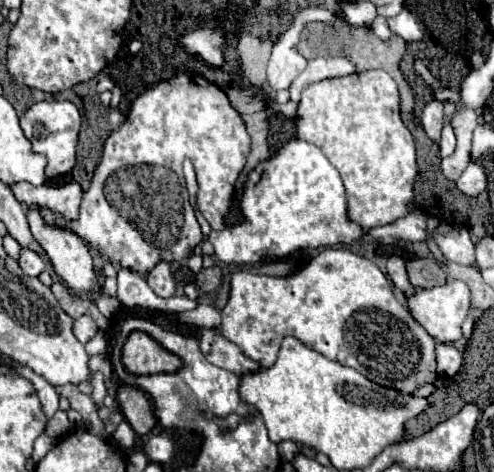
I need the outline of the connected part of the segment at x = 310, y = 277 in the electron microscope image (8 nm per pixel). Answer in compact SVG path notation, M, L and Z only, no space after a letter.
M324 248L316 258L310 260L306 268L284 278L236 272L232 276L230 300L222 310L220 332L238 344L248 358L256 360L264 368L274 364L284 336L296 336L312 350L324 354L328 360L354 368L370 382L404 394L412 394L420 386L436 380L434 338L408 314L404 304L396 298L386 274L380 272L380 268L370 260L346 248Z

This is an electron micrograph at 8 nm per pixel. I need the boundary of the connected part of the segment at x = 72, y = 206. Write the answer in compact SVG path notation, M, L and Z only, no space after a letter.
M18 182L18 184L10 184L10 190L22 204L46 206L46 208L54 210L56 214L62 214L68 222L78 218L82 188L76 182L58 186L58 188L46 186L46 184L32 186L30 182Z

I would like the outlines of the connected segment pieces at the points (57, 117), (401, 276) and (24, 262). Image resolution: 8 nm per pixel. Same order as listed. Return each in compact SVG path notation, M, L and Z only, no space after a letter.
M38 102L28 108L28 112L20 118L20 126L26 134L26 138L32 142L32 152L44 154L48 164L46 164L46 176L54 178L60 174L66 174L72 170L76 162L76 142L78 142L78 130L80 130L80 112L72 102Z
M390 256L386 262L386 272L390 276L390 280L394 282L394 286L402 292L412 292L412 284L408 282L408 274L404 268L404 260L400 256Z
M22 250L20 258L18 258L18 264L20 264L22 272L28 274L28 276L38 276L46 268L44 260L36 252L32 252L32 250Z

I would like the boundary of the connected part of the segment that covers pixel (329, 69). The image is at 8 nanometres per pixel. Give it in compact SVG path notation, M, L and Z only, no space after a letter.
M314 58L308 60L306 70L292 82L290 86L290 100L300 102L300 92L310 86L312 82L324 80L324 78L338 78L338 76L348 76L354 74L354 66L346 58Z

